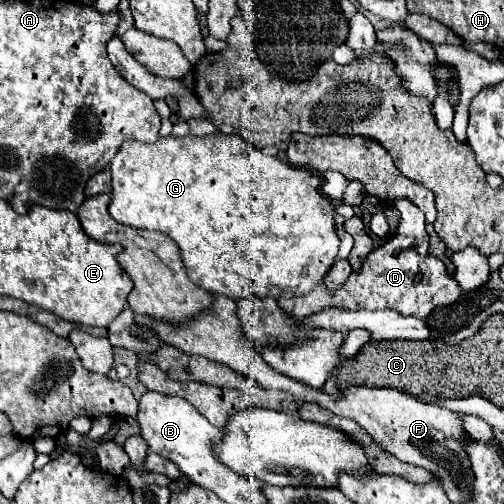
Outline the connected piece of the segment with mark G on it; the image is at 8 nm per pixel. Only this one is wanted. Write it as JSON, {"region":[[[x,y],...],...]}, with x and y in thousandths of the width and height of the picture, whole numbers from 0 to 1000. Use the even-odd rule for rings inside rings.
{"region":[[[425,266],[421,270],[369,270],[369,274],[349,274],[349,270],[333,270],[333,274],[317,274],[310,286],[278,286],[270,278],[254,278],[242,286],[238,302],[226,310],[222,325],[222,401],[218,401],[218,429],[250,448],[262,452],[278,452],[278,456],[310,456],[310,460],[325,460],[329,468],[337,468],[353,492],[357,492],[357,512],[365,532],[373,536],[373,552],[385,556],[397,571],[421,579],[421,583],[440,583],[452,587],[460,595],[476,595],[476,591],[548,591],[560,583],[611,583],[627,563],[635,563],[647,548],[647,540],[663,528],[667,520],[667,504],[675,492],[675,472],[667,464],[667,448],[663,448],[663,409],[655,397],[647,397],[647,389],[631,377],[639,365],[639,353],[607,333],[579,333],[575,325],[556,321],[548,310],[528,310],[516,298],[504,298],[492,282],[484,282],[476,270],[448,270],[448,266]]]}

